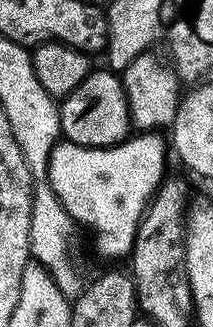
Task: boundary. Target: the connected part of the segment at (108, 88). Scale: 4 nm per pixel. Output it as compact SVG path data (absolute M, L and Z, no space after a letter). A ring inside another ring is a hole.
M94 68L90 71L83 79L83 83L79 83L79 87L75 87L75 91L71 91L71 95L60 102L59 108L64 140L76 145L88 145L91 149L104 149L111 145L120 145L130 136L131 122L129 120L129 104L125 98L125 86L122 85L120 76L108 68Z

